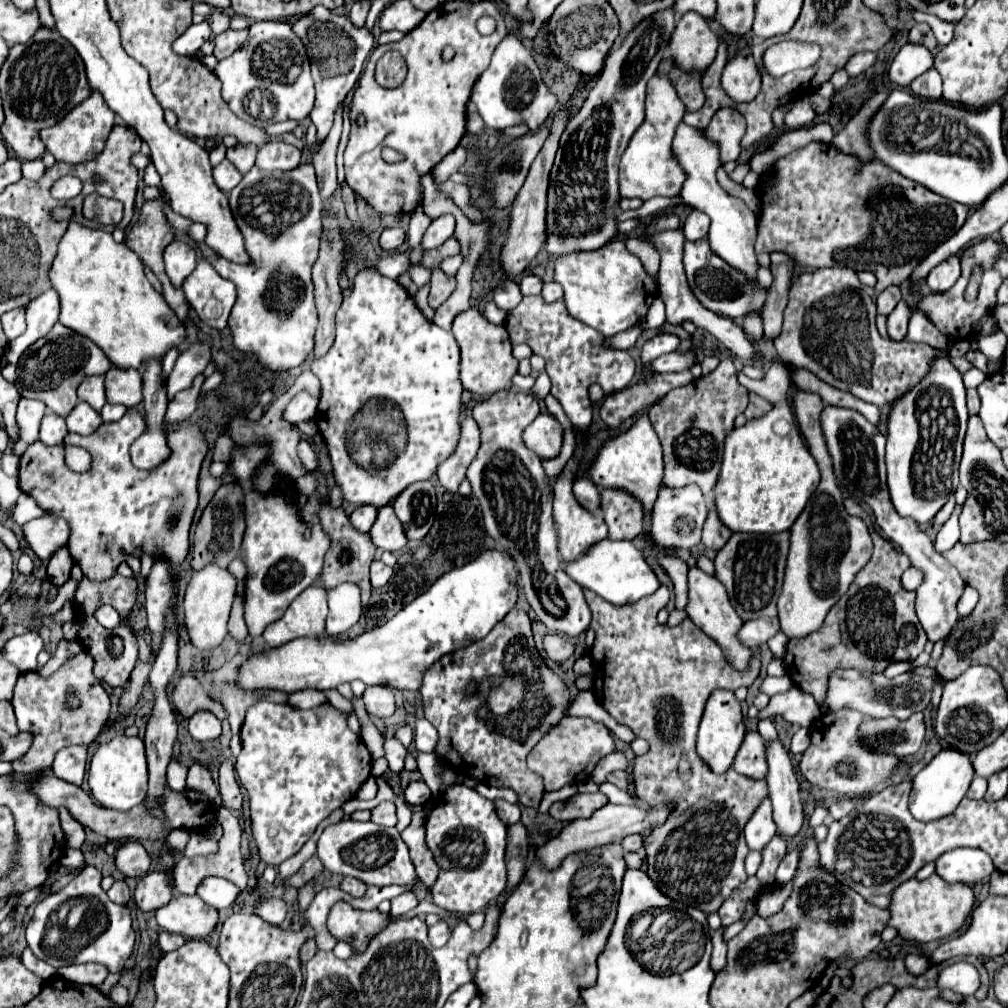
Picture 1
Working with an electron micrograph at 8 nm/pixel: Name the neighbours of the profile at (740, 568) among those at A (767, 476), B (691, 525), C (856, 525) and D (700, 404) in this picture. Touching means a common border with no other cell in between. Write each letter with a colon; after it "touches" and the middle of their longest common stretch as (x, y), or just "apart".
A: touches (760, 533)
B: apart
C: touches (784, 574)
D: apart

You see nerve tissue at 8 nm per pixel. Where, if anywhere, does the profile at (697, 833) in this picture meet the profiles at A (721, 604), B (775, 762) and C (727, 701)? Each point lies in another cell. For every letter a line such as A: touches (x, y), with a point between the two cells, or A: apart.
A: touches (721, 647)
B: touches (768, 787)
C: touches (702, 760)

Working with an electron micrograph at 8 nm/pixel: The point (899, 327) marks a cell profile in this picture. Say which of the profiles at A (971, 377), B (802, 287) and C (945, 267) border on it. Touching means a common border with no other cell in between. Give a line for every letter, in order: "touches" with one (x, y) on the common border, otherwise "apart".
A: apart
B: touches (896, 340)
C: apart

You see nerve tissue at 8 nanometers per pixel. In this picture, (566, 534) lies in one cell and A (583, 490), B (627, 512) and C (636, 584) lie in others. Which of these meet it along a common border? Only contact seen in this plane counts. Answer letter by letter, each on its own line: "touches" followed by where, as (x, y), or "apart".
A: touches (579, 502)
B: touches (605, 524)
C: touches (585, 552)

